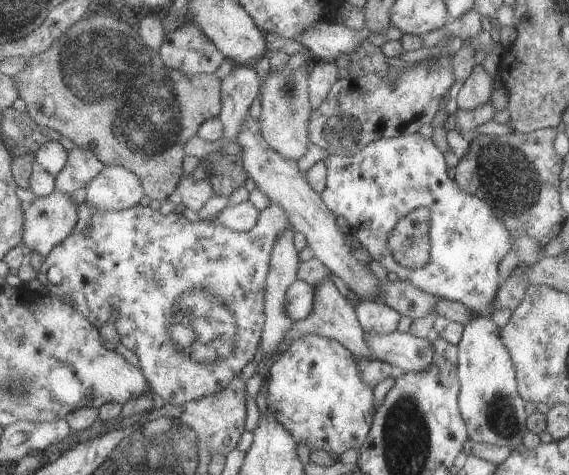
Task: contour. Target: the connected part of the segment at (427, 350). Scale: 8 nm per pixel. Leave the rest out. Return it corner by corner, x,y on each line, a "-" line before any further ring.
390,332
382,336
363,334
368,350
376,359
406,372
422,372
433,360
431,338
415,338
409,332

